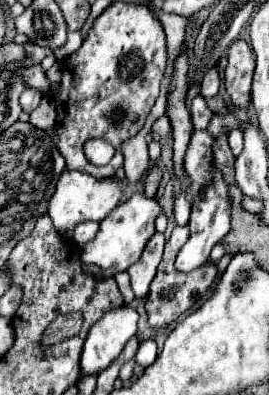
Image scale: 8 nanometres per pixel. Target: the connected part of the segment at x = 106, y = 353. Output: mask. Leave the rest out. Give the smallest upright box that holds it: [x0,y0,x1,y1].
[80,305,138,375]

